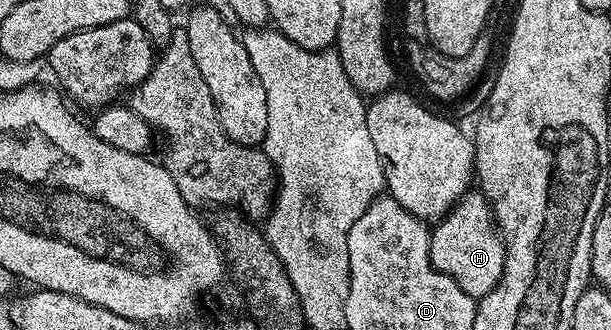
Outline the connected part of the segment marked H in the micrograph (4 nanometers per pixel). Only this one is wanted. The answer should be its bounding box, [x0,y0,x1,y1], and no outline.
[430,192,506,300]

